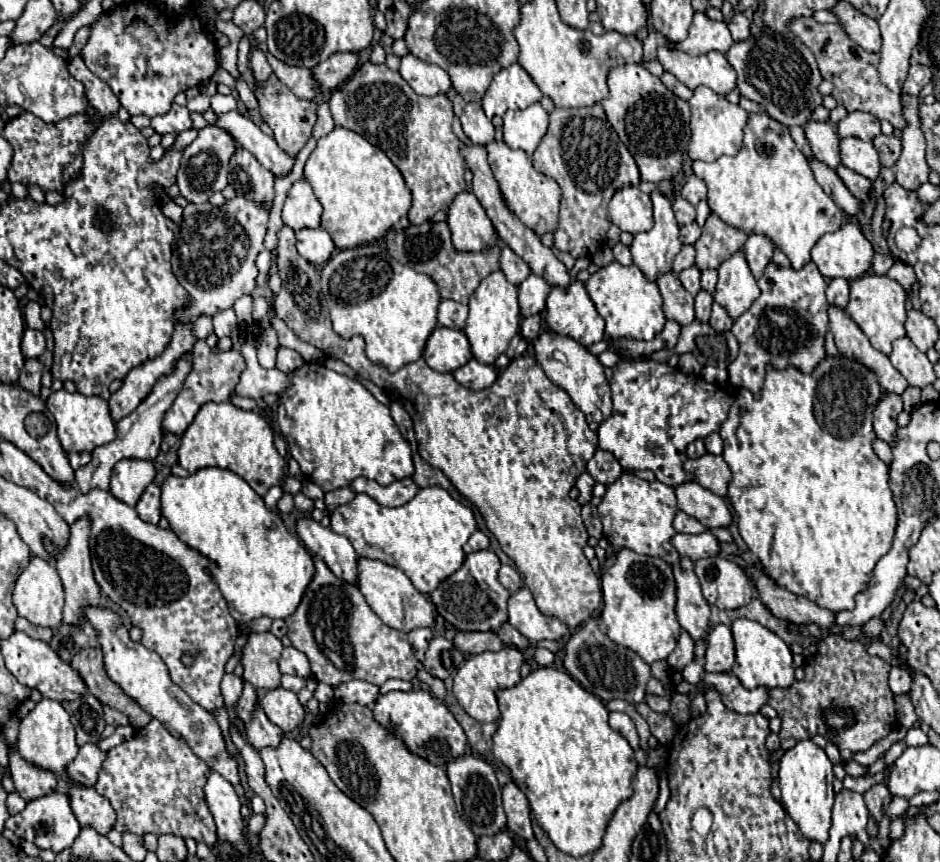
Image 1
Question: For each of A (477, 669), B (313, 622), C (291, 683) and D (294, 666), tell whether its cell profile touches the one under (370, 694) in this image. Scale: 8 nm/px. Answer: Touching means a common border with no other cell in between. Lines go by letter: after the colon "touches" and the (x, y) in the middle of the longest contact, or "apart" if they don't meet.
A: apart
B: touches (358, 679)
C: apart
D: apart

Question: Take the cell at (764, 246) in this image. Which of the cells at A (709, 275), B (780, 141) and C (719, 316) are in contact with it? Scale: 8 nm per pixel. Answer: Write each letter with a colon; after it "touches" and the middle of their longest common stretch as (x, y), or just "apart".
A: apart
B: touches (766, 237)
C: apart

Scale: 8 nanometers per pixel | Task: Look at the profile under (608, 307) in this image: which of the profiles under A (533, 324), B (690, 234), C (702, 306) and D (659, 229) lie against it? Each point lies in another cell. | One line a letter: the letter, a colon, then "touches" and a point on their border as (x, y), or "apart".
A: apart
B: apart
C: apart
D: touches (642, 272)

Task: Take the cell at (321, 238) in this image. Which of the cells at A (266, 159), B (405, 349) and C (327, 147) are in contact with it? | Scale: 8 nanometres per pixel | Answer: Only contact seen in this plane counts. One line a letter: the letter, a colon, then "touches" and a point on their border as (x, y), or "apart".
A: apart
B: touches (328, 260)
C: touches (330, 235)

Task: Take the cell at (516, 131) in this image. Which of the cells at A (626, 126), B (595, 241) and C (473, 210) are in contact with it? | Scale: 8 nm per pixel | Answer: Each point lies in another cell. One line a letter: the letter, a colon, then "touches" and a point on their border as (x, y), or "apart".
A: apart
B: touches (544, 135)
C: apart

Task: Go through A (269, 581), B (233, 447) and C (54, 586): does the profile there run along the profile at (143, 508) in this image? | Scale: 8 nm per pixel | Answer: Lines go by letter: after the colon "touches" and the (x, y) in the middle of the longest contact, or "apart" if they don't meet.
A: touches (160, 501)
B: apart
C: apart

